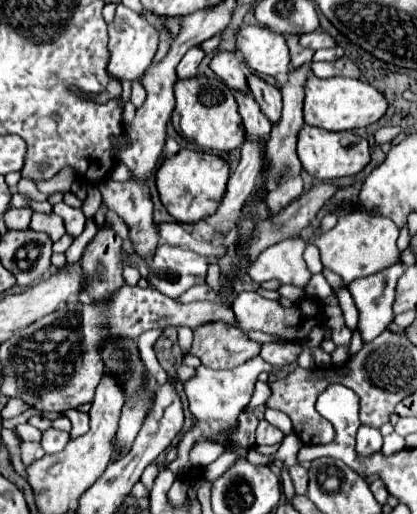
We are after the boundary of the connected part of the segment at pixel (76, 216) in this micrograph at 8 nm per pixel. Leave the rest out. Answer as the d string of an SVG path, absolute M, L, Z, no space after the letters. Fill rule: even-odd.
M59 203L59 205L53 205L53 211L63 217L65 221L65 231L73 237L79 237L83 227L85 227L85 215L81 209L73 209L69 207L67 203Z

